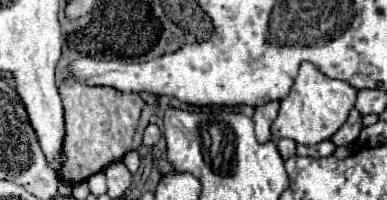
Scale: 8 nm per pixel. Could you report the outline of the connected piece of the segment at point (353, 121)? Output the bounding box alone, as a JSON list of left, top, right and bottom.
[332,108,362,146]

